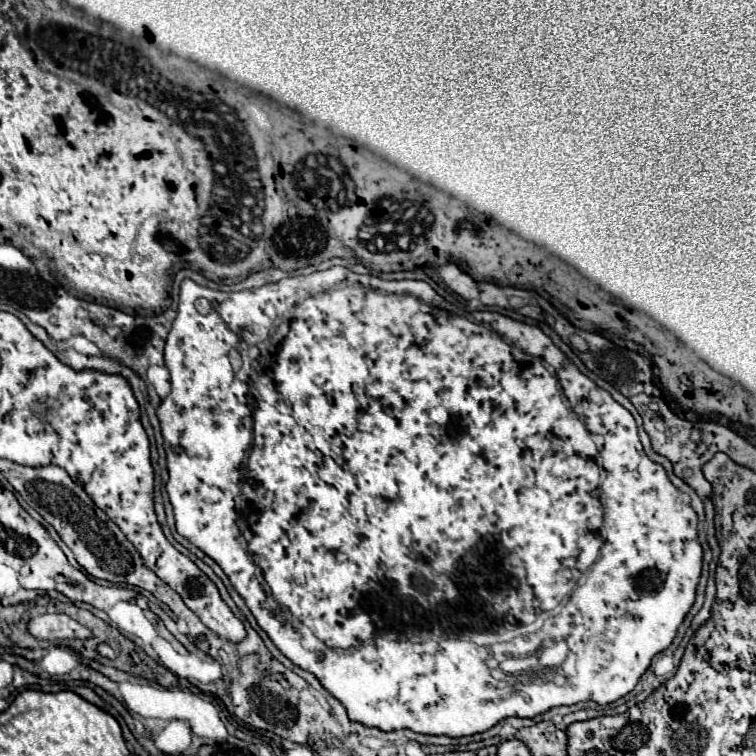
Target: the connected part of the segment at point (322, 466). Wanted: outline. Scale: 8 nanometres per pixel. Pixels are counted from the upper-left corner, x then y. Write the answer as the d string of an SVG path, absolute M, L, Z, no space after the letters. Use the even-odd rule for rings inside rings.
M316 274L316 276L302 276L300 282L298 282L298 278L284 278L284 280L280 280L280 282L276 282L276 284L266 284L266 286L252 288L252 290L242 290L242 292L218 292L218 290L210 290L210 288L206 288L206 286L200 286L200 284L192 282L192 280L184 280L184 282L182 282L182 286L180 286L178 316L176 316L176 320L174 320L174 324L172 324L172 330L170 330L168 340L166 340L166 350L164 350L166 368L170 370L172 392L168 394L166 400L162 400L162 404L160 404L158 412L156 412L156 414L158 414L158 420L160 420L160 426L162 426L164 450L166 450L168 474L170 474L170 480L168 480L168 484L166 484L166 490L168 490L172 508L174 508L176 530L178 530L178 534L182 534L188 542L192 542L194 546L198 546L206 556L210 556L212 560L216 560L216 562L220 564L220 568L228 574L228 578L230 578L232 586L236 588L236 592L246 600L246 606L248 606L248 608L252 610L252 614L256 616L258 626L270 636L270 640L276 644L276 648L278 648L286 658L290 658L296 666L300 666L302 670L312 672L312 674L320 680L320 684L344 704L344 708L346 708L346 712L348 712L348 718L354 720L354 722L360 722L360 724L364 724L364 726L376 726L376 728L380 728L380 730L384 730L384 732L408 728L408 730L412 730L412 732L430 734L430 736L460 738L460 736L472 736L472 734L478 734L478 732L486 732L488 728L492 728L494 724L498 724L500 720L504 720L504 718L508 718L508 716L534 718L536 714L542 714L542 712L546 712L546 710L550 710L550 708L554 708L554 706L578 704L578 702L586 702L586 700L594 700L596 704L610 704L610 702L614 702L614 700L626 696L628 692L634 690L638 678L640 678L640 676L644 674L644 670L650 666L650 660L654 658L654 654L666 650L666 648L672 644L678 626L682 624L684 616L688 614L688 610L690 610L692 604L694 604L694 594L696 594L696 586L698 586L700 570L702 570L702 548L700 548L700 544L698 544L698 532L696 532L698 516L696 516L696 512L692 510L690 504L682 504L682 510L680 510L680 504L678 504L678 488L668 480L664 468L662 468L660 464L652 462L652 460L644 454L642 444L640 444L640 440L638 440L638 428L636 428L636 422L634 422L632 414L630 414L624 406L620 406L606 390L598 388L590 378L586 378L586 376L564 356L564 352L562 352L560 348L556 348L554 344L550 344L550 348L546 348L546 352L542 352L542 356L546 356L546 360L554 360L554 370L556 370L556 374L558 374L560 386L562 386L562 390L564 390L564 394L566 394L566 398L568 398L568 402L570 402L570 408L574 408L574 412L578 412L578 416L576 416L570 408L566 408L566 404L564 404L564 400L562 400L562 394L560 394L560 390L558 390L556 378L550 376L550 372L544 368L544 364L540 362L540 358L530 356L530 354L522 352L520 348L506 344L496 332L492 332L492 330L486 328L484 324L474 324L474 322L470 322L470 320L466 320L466 318L452 316L452 314L456 314L456 308L450 306L444 298L440 298L434 290L430 290L430 286L428 286L426 282L420 282L420 280L384 282L384 280L378 280L378 278L372 278L372 276L364 276L364 278L368 278L368 284L370 284L370 286L380 288L380 290L386 290L386 292L378 292L378 290L374 290L374 288L366 288L366 286L362 286L362 284L346 284L346 280L344 280L344 284L342 284L342 282L340 282L340 284L330 284L330 288L324 292L322 282L318 282L318 274ZM298 286L300 286L300 290L306 290L306 294L308 294L306 298L298 298ZM392 290L394 290L394 292L416 292L416 296L424 296L422 300L426 300L426 302L432 302L434 296L438 296L438 302L436 302L438 308L446 308L446 312L450 312L450 314L438 310L438 308L432 306L432 304L424 304L424 302L420 302L416 296L410 296L410 294L388 294L388 292L392 292ZM198 298L206 298L206 300L212 304L212 312L210 312L210 314L200 314L200 312L194 308L194 302L196 302ZM282 312L284 312L284 328L274 328L274 320L278 320L278 316L282 316ZM266 336L270 336L270 340L266 342L266 392L252 392L254 400L256 400L254 410L252 410L254 416L252 416L252 412L250 412L250 376L254 376L254 364L262 364L262 360L258 360L258 352L260 352L262 340L266 340ZM232 348L238 348L238 352L240 352L240 356L242 356L242 366L240 366L240 370L234 370L234 366L232 366L232 362L230 362L230 350L232 350ZM586 428L588 428L590 432L594 432L594 434L604 436L604 446L602 446L602 450L600 450L600 458L602 458L602 468L606 468L606 476L604 476L604 480L602 480L602 488L600 488L600 468L598 468L598 464L596 464L598 450L596 450L596 444L592 442L590 432L588 432ZM252 432L254 432L254 446L252 446L252 452L249 453L248 457L247 465L249 466L249 472L246 472L246 454L248 454L248 446L250 446L250 442L252 442ZM238 494L242 494L242 500L246 500L246 502L250 504L250 512L244 514L244 536L242 536L242 530L240 530L240 524L238 524L238 512L236 512L236 496L238 496ZM506 528L512 528L512 530L508 532L508 534L510 534L510 536L508 536L510 540L506 540L506 536L502 536L502 532L506 532ZM258 568L262 570L268 588L272 590L274 598L282 604L282 608L286 608L288 614L292 614L294 618L302 620L302 622L304 622L326 646L348 650L348 648L352 648L352 646L362 644L364 640L368 640L368 642L362 644L360 648L352 648L348 654L338 654L336 650L324 650L324 660L314 660L314 654L316 654L316 652L310 652L310 656L306 656L306 650L302 648L302 642L300 642L300 640L302 640L302 638L300 638L300 632L292 626L292 622L286 624L276 612L272 612L272 610L268 610L268 608L262 608L262 602L266 600L266 592L264 592L264 588L262 588L262 584L260 584L260 580L258 580ZM386 580L394 582L394 592L392 592L392 594L386 594ZM424 606L428 606L428 608L432 610L432 616L424 616ZM478 608L484 608L484 612L488 612L490 615L491 621L499 620L499 617L495 616L496 614L512 615L500 616L500 621L505 622L501 624L494 623L489 631L494 631L496 633L491 637L489 637L489 635L486 637L487 634L484 634L481 643L477 642L477 632L475 631L464 630L462 636L461 632L449 636L440 629L426 630L426 628L434 628L434 624L478 624ZM418 635L435 635L435 637L433 637L433 640L424 640L425 637L420 637ZM539 650L542 650L541 661L537 654Z

